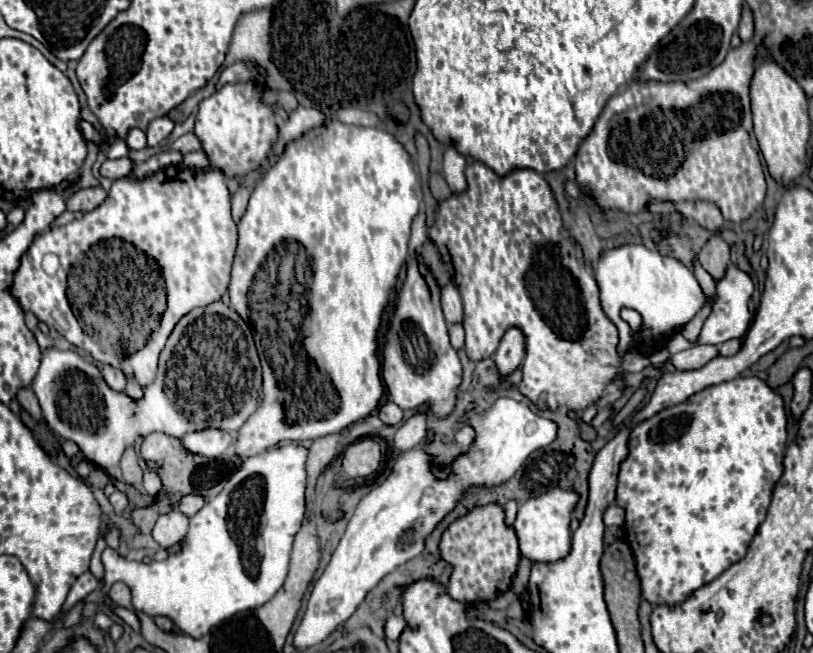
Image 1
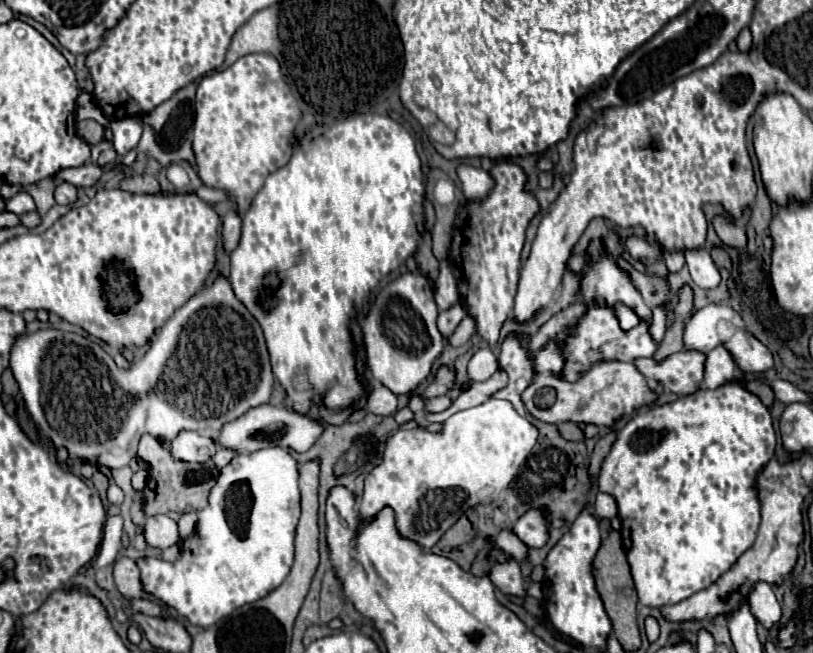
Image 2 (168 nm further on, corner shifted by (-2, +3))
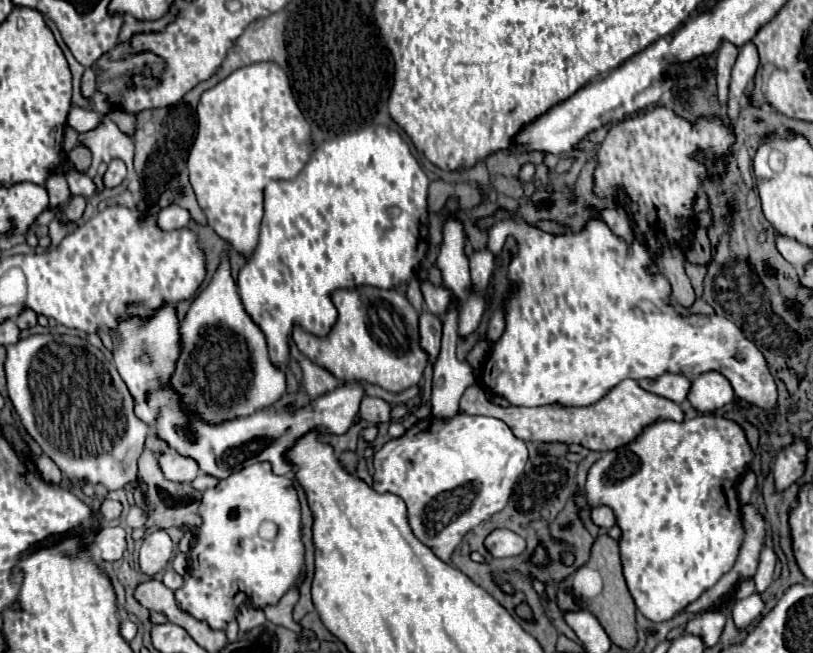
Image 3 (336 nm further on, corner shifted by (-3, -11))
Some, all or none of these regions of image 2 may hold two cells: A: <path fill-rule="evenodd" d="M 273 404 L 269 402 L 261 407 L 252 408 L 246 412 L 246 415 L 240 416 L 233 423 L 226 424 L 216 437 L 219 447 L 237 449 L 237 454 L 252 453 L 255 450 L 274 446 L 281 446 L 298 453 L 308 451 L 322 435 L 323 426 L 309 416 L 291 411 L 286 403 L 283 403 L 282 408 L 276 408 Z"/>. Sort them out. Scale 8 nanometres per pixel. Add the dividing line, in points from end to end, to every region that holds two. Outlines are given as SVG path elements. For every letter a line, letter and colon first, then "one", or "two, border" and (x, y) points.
A: one

